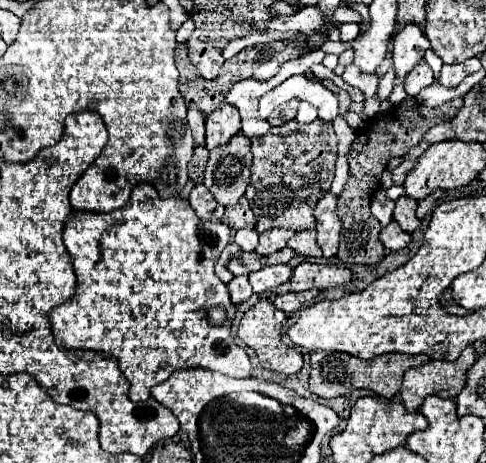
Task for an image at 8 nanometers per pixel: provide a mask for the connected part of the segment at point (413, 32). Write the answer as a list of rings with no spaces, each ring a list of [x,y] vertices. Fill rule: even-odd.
[[[405,27],[403,31],[393,35],[393,65],[395,65],[395,85],[389,95],[389,101],[397,105],[407,97],[407,91],[403,87],[405,77],[411,73],[411,69],[421,63],[425,51],[429,49],[429,39],[425,37],[421,27]]]

